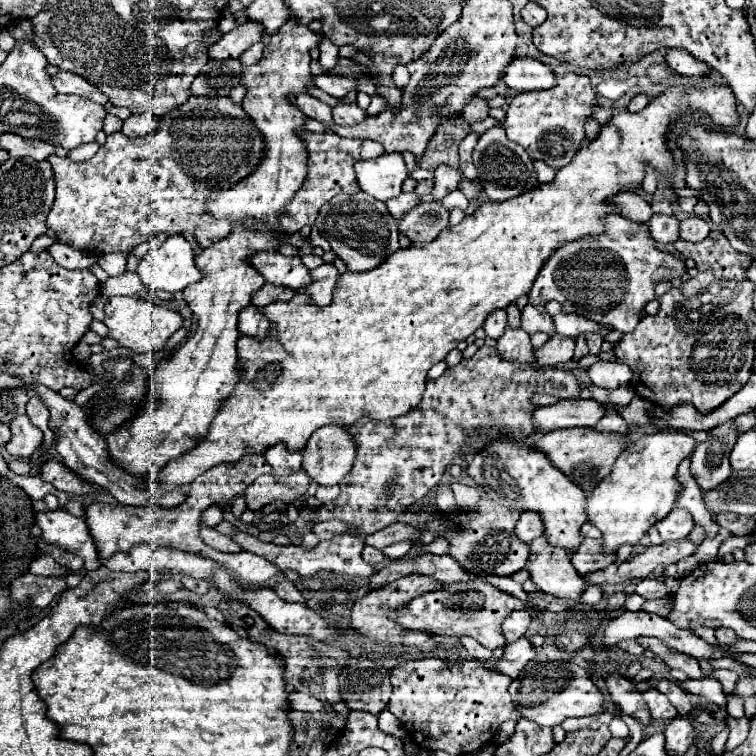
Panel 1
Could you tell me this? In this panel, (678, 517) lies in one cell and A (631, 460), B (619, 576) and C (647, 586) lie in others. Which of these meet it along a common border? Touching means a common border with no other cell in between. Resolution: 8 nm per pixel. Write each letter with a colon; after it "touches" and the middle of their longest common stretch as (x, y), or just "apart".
A: touches (665, 515)
B: touches (675, 540)
C: apart

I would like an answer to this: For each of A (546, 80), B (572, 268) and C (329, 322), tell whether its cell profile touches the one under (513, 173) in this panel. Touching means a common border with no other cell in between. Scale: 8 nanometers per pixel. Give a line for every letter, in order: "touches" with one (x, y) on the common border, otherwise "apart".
A: apart
B: apart
C: touches (513, 197)

